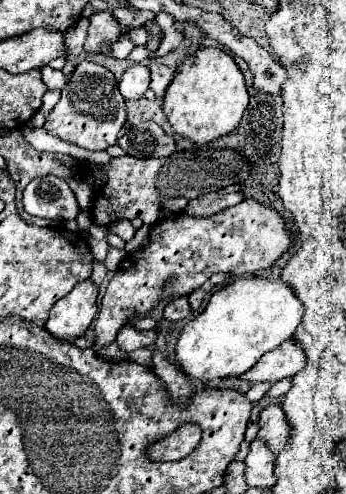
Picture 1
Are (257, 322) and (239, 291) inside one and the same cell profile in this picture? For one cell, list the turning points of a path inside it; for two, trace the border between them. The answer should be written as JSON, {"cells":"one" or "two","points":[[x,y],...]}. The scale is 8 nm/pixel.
{"cells":"one","points":[[245,309]]}

